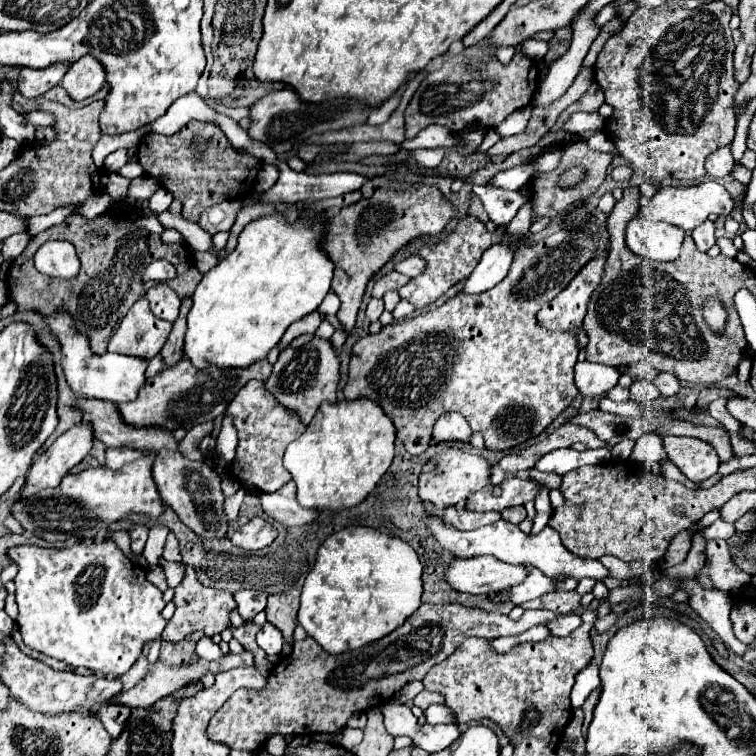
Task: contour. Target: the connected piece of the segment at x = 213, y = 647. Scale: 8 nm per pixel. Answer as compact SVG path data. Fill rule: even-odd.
M202 636L202 638L198 640L196 654L198 654L200 658L206 658L206 660L220 660L222 656L226 656L226 654L220 650L220 646L218 646L212 638L208 638L208 636Z

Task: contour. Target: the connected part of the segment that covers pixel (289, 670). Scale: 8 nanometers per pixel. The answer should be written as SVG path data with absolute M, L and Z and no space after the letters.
M422 604L414 616L410 616L400 628L390 632L388 636L366 644L364 648L350 650L338 656L328 654L322 646L314 642L312 636L306 636L304 640L294 642L294 650L290 656L282 658L274 670L268 676L270 690L266 692L234 692L230 700L212 716L208 736L210 740L218 740L224 744L230 744L234 750L258 750L264 746L264 742L274 736L274 734L288 734L288 736L312 736L312 734L330 734L346 726L348 718L352 712L364 712L372 706L386 704L394 692L398 692L406 682L410 680L422 680L426 672L446 660L458 644L462 644L464 638L468 636L480 636L480 638L500 638L500 636L516 636L526 632L528 628L536 624L548 624L560 616L568 614L558 614L552 610L526 610L520 620L512 620L506 614L498 612L486 612L482 608L470 608L464 604Z

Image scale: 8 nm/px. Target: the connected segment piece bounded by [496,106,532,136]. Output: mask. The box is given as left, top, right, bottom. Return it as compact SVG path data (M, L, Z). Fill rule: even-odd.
M526 106L526 108L520 108L516 112L512 112L496 130L498 134L502 136L512 136L512 134L520 134L526 130L528 126L528 120L530 120L530 112L532 112L532 106Z

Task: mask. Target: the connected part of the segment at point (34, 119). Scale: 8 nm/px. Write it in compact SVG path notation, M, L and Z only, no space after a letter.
M40 110L28 112L24 120L26 124L32 124L32 126L52 126L54 124L54 116L50 112L40 112Z

